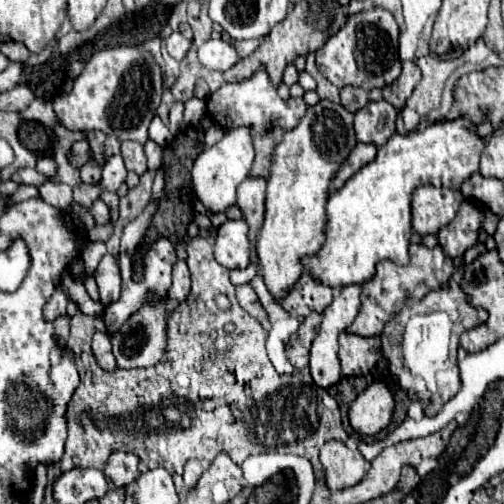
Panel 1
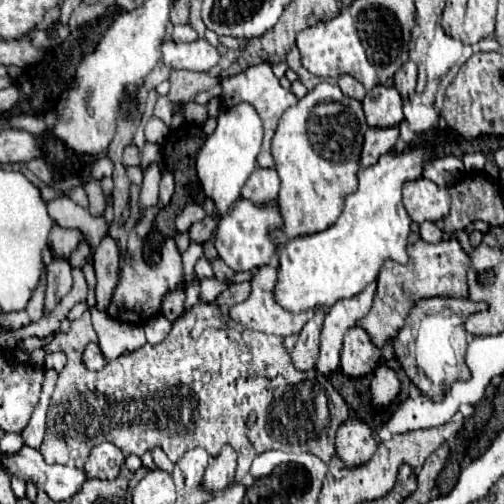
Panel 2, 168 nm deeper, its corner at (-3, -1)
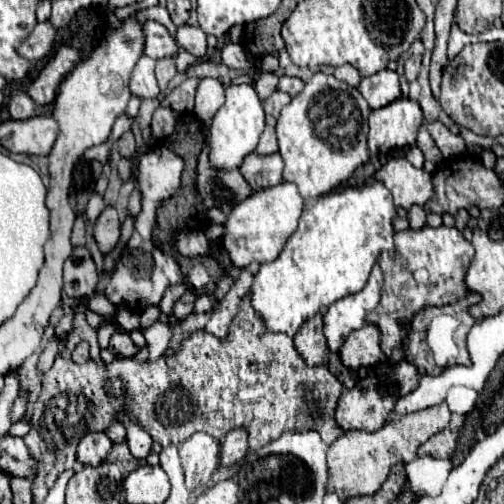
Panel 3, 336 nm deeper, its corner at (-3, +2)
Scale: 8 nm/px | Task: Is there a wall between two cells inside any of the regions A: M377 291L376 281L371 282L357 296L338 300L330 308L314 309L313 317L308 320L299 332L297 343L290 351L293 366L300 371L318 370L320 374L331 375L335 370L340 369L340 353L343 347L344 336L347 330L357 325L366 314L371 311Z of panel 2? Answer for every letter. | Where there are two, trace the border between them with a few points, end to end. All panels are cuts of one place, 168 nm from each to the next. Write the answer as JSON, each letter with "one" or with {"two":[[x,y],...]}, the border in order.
{"A":{"two":[[326,310],[319,333],[319,353],[316,360],[316,368]]}}

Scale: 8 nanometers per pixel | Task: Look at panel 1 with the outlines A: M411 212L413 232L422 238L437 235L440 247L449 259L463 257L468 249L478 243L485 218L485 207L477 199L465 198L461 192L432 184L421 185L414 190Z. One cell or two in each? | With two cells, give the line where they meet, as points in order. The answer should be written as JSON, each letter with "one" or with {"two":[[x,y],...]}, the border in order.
{"A":{"two":[[464,197],[459,204],[454,218],[437,234]]}}

